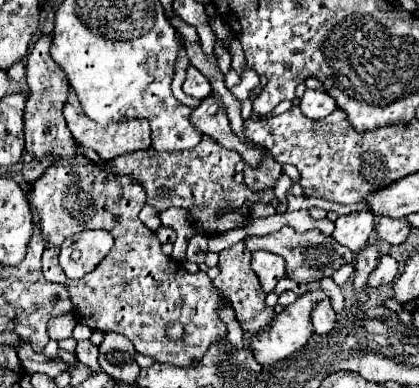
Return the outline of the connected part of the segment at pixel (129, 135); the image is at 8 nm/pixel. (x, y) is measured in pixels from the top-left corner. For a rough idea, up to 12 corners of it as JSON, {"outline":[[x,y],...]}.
{"outline":[[70,89],[64,117],[74,139],[102,159],[148,149],[148,121],[98,125]]}

